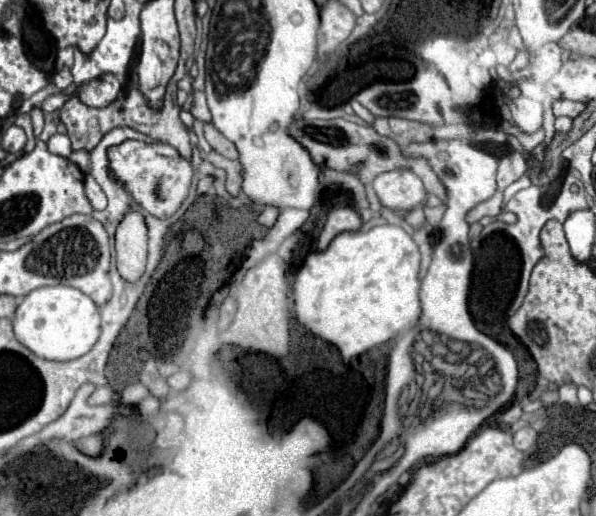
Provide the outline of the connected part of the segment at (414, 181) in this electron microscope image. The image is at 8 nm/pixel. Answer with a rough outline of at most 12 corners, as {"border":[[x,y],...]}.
{"border":[[391,170],[373,180],[381,204],[415,208],[427,194],[411,170]]}

